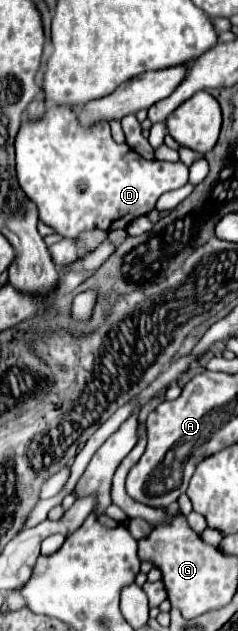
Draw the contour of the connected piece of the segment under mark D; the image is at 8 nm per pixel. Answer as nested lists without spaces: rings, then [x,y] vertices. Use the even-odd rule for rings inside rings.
[[[54,105],[48,107],[46,111],[46,117],[40,119],[40,121],[24,121],[20,131],[18,131],[18,137],[16,137],[16,177],[18,177],[18,185],[22,187],[22,191],[26,193],[26,197],[38,207],[38,213],[42,217],[42,221],[52,227],[58,235],[62,237],[78,237],[80,233],[84,231],[90,231],[90,229],[100,229],[100,231],[110,231],[112,227],[126,227],[134,217],[140,217],[140,215],[146,215],[148,211],[152,211],[156,207],[156,201],[162,193],[166,191],[174,191],[182,185],[188,183],[188,167],[182,163],[182,161],[158,161],[158,159],[144,159],[142,155],[138,155],[134,149],[130,149],[128,145],[118,145],[112,135],[110,135],[110,125],[108,123],[102,123],[102,125],[96,125],[94,129],[82,129],[76,121],[76,115],[72,109],[54,109]],[[84,183],[86,189],[80,191],[78,185]]]

